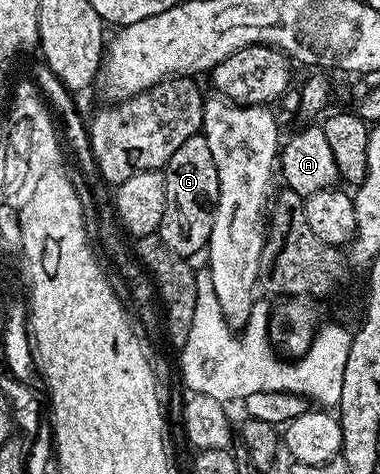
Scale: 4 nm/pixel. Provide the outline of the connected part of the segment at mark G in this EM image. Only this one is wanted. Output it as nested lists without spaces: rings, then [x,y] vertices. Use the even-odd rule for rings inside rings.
[[[203,133],[190,136],[178,147],[178,152],[170,156],[164,165],[164,191],[166,208],[162,212],[162,224],[158,231],[165,248],[180,258],[191,259],[207,247],[210,240],[210,228],[214,224],[214,212],[218,200],[218,168],[214,164],[214,155],[210,153],[210,144]]]

